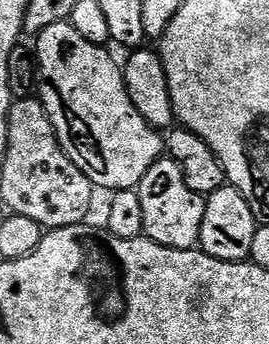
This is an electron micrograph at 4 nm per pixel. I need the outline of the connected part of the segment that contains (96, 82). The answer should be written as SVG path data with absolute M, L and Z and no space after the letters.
M70 21L42 29L34 41L38 98L54 125L66 157L70 157L70 161L74 161L74 165L78 165L78 169L86 173L93 188L105 187L105 192L108 193L139 188L142 177L146 177L149 169L165 154L166 139L157 128L142 118L138 109L134 109L134 101L130 101L121 64L112 60L107 46L99 47L94 45L94 41L86 41L86 37L82 37L82 33L78 33L78 29L74 29Z

